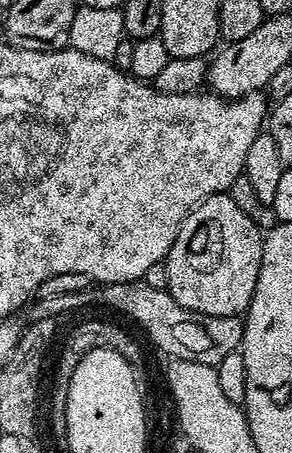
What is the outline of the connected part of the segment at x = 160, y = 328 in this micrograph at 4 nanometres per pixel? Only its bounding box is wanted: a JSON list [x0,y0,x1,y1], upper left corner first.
[31,279,244,368]

